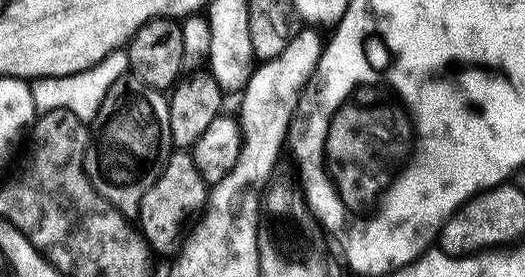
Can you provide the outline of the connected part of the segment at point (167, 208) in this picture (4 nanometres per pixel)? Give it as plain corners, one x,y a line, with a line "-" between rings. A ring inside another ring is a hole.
176,153
174,155
176,156
169,163
167,160
163,164
161,173
151,189
139,196
141,198
139,234
149,248
160,255
166,254
167,251
177,250
186,231
184,226
189,222
188,227
205,210
210,190
209,184
205,183
204,178
198,173
191,154

